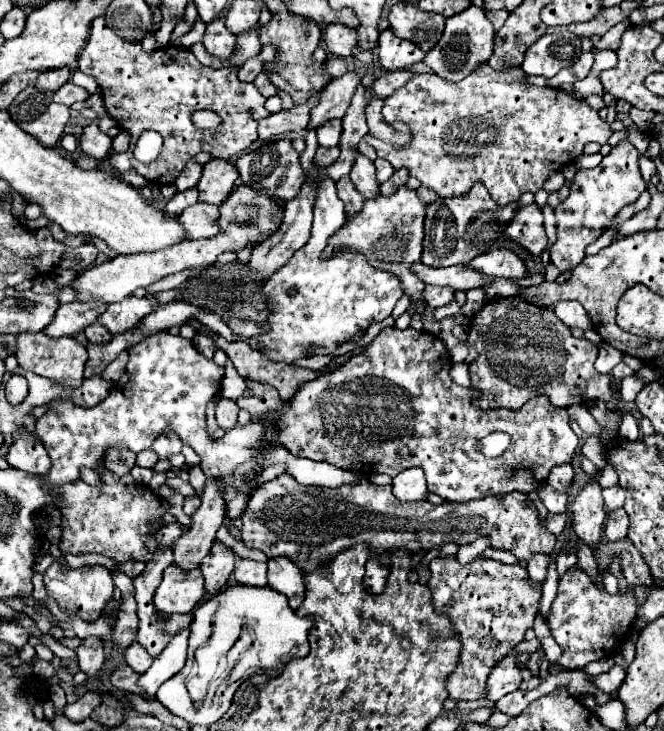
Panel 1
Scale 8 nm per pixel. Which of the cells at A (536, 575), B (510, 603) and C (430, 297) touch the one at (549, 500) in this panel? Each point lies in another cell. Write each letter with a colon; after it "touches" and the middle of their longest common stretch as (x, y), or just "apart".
A: apart
B: apart
C: apart

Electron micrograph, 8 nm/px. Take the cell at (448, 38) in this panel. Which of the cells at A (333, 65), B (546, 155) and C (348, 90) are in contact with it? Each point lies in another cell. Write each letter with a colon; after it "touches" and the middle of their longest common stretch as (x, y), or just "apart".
A: apart
B: touches (461, 79)
C: apart

